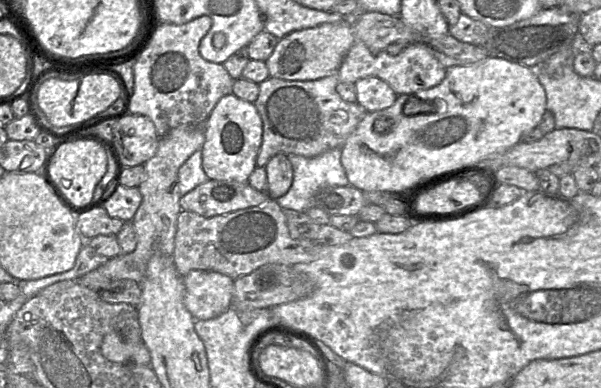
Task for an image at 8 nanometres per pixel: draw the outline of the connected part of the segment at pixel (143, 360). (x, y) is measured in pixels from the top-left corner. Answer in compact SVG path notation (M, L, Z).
M108 333L101 344L102 355L113 363L150 366L151 355L143 342L128 343L118 333Z

